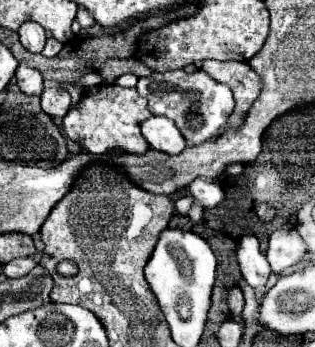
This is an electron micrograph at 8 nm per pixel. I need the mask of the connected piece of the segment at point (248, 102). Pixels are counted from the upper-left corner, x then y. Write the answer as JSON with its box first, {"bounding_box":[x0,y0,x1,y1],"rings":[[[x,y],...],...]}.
{"bounding_box":[202,60,262,136],"rings":[[[204,60],[204,62],[202,62],[202,70],[206,70],[206,74],[210,74],[210,78],[214,78],[216,82],[226,84],[226,86],[232,90],[234,100],[236,100],[236,108],[234,108],[234,112],[230,114],[226,126],[222,126],[222,132],[218,134],[218,136],[222,136],[222,134],[226,134],[228,130],[238,128],[240,122],[244,122],[248,110],[252,108],[252,102],[260,96],[260,90],[262,90],[262,78],[250,68],[248,62],[218,62],[218,60]]]}

